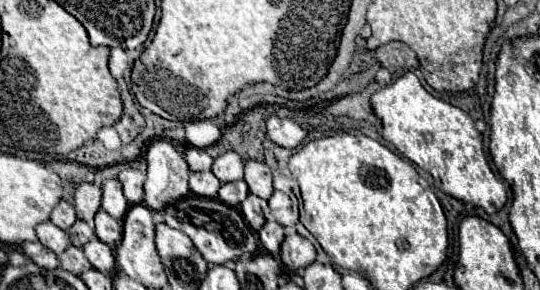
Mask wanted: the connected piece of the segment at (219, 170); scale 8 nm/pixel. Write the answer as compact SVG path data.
M227 151L215 159L211 171L221 183L237 181L237 179L243 179L243 161L235 151Z

